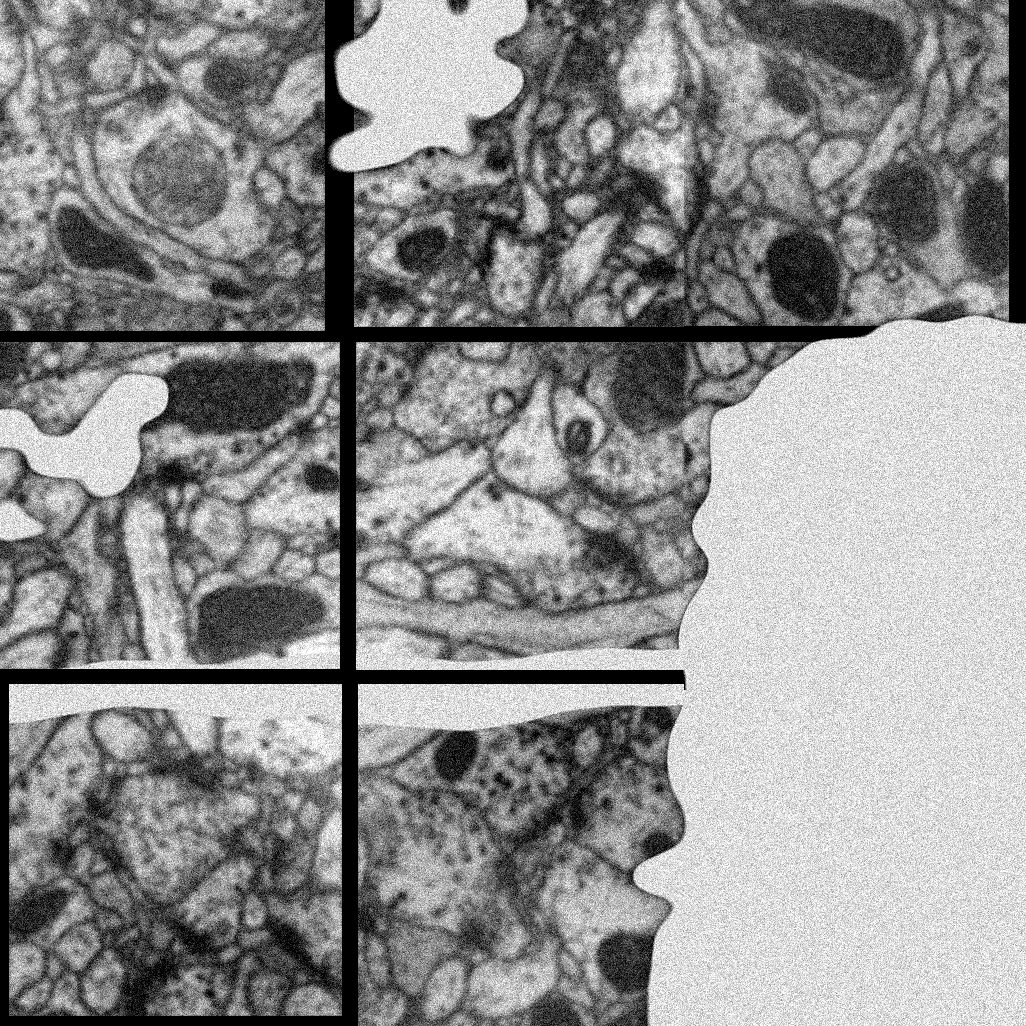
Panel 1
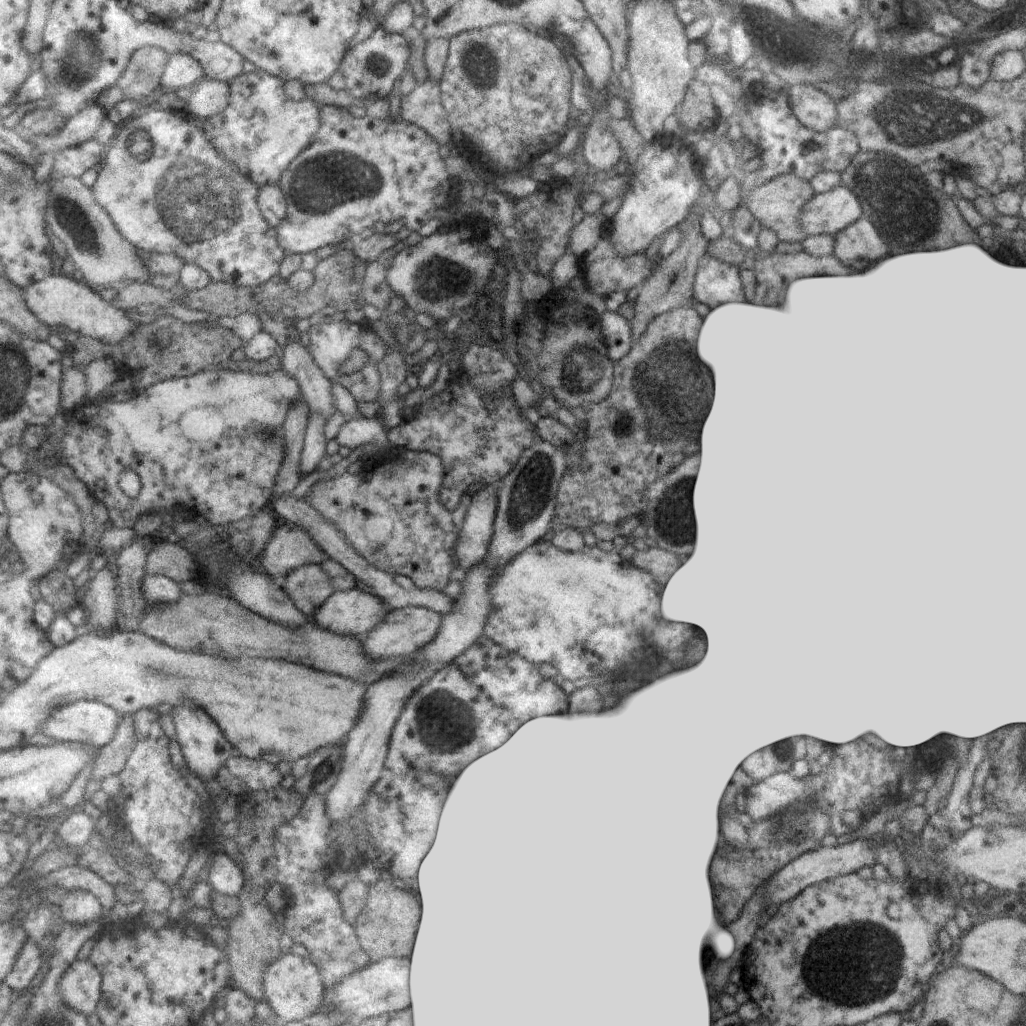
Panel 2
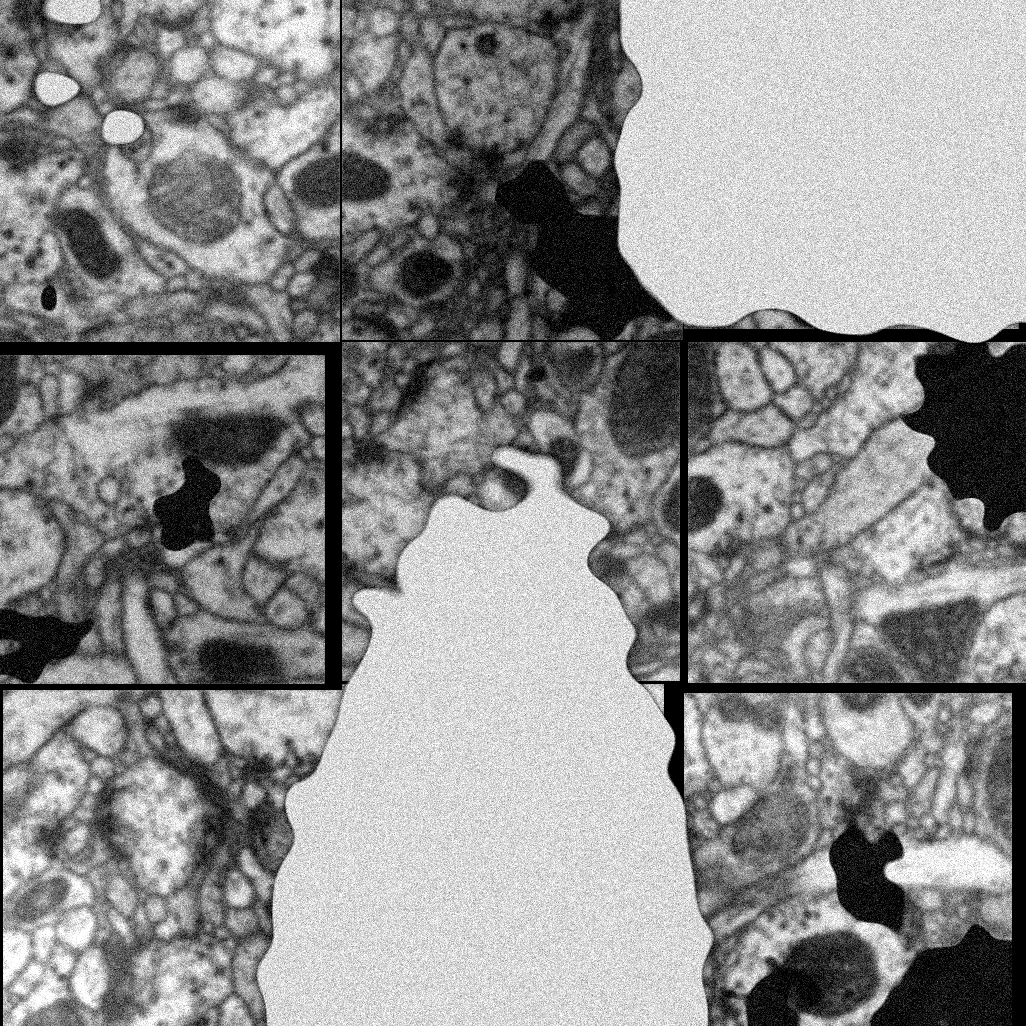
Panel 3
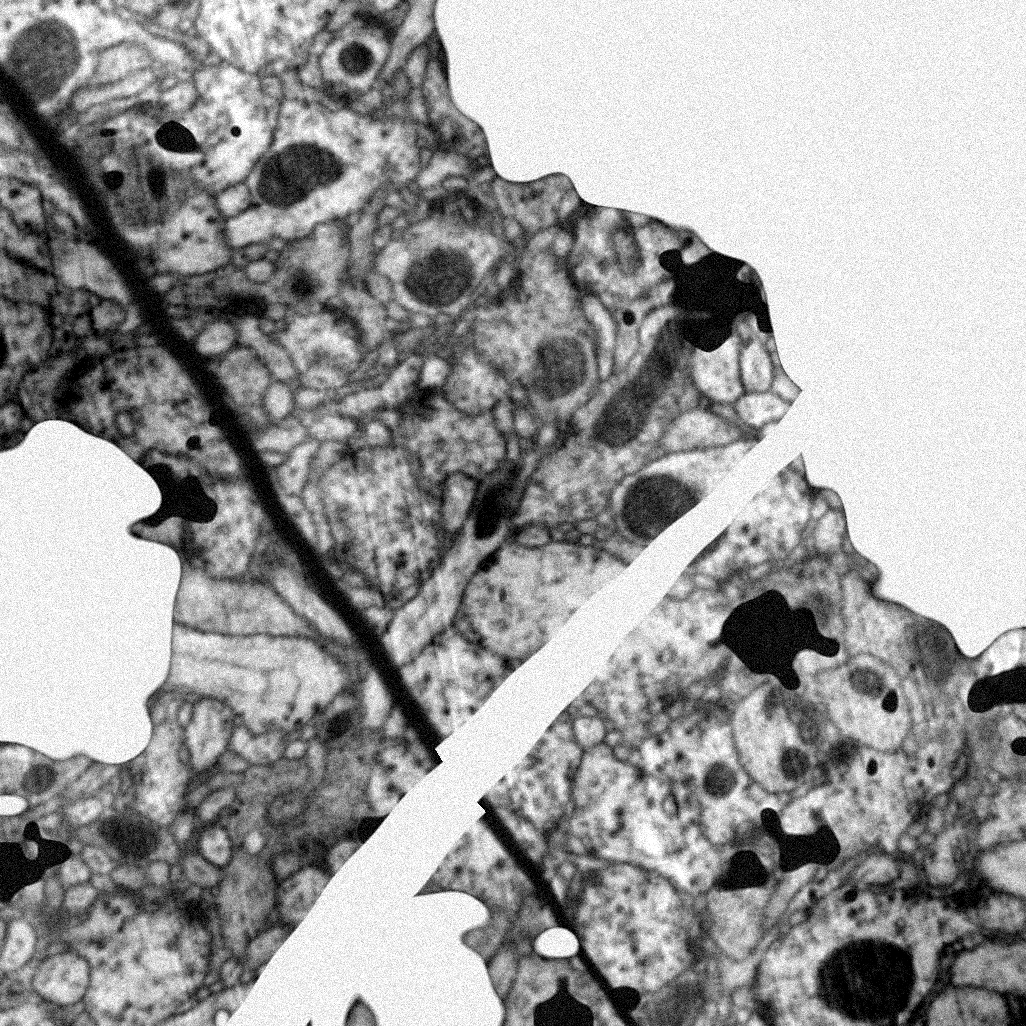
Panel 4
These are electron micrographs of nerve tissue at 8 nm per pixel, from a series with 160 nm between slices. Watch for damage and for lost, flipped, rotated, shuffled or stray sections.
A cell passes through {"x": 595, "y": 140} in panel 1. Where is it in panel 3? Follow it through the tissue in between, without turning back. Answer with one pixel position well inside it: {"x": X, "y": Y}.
{"x": 595, "y": 157}

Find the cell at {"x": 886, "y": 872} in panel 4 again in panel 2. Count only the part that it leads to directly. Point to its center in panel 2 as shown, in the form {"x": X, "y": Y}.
{"x": 825, "y": 864}

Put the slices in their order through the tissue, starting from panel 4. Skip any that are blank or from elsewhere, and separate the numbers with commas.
4, 2, 3, 1

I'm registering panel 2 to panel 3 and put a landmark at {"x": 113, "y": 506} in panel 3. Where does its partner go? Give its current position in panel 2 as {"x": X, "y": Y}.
{"x": 130, "y": 493}

